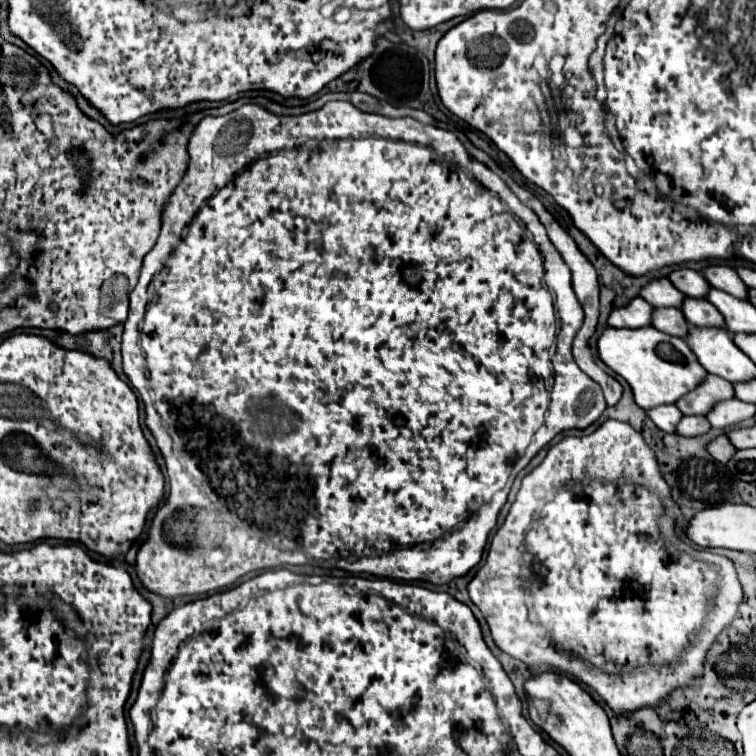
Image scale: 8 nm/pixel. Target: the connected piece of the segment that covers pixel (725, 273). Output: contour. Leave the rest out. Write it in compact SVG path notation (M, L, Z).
M710 265L702 271L704 279L720 289L720 291L726 291L738 299L746 299L746 293L748 293L748 287L740 281L740 277L736 275L736 271L732 267L726 267L726 265Z

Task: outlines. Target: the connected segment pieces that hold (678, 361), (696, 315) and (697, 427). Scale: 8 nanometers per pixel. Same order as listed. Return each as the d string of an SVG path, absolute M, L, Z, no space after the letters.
M606 327L598 337L596 345L600 361L628 381L628 385L632 387L634 401L642 409L652 409L664 403L676 403L676 399L692 391L706 377L704 367L696 363L696 357L690 353L690 347L684 339L656 331L654 327Z
M684 297L684 303L680 305L680 311L684 313L684 317L686 317L686 321L690 325L698 325L698 327L724 327L724 321L720 319L720 313L706 299Z
M690 415L690 417L682 417L680 423L676 425L676 433L690 437L690 435L700 435L706 433L710 429L710 423L706 417L702 415Z

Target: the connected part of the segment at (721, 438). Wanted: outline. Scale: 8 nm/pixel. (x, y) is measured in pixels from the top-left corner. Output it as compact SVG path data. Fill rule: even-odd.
M718 435L718 437L714 437L714 439L706 445L706 451L708 451L716 461L726 463L726 461L732 457L732 451L736 451L736 449L732 447L732 443L728 443L726 435Z

